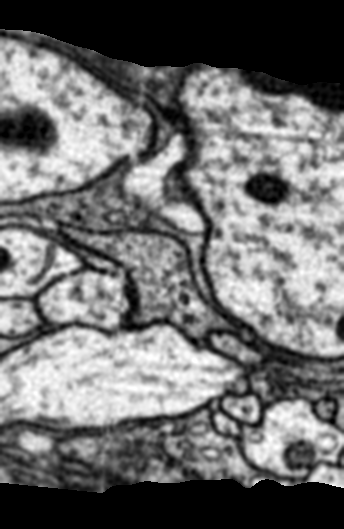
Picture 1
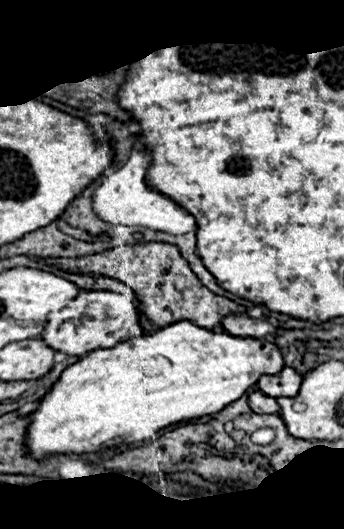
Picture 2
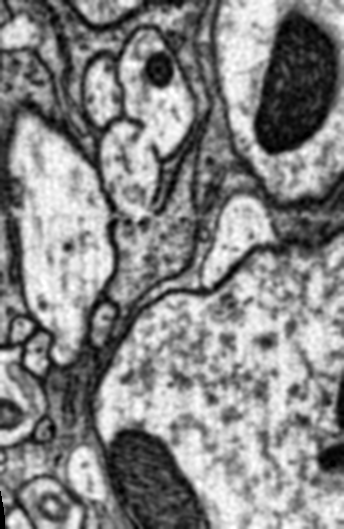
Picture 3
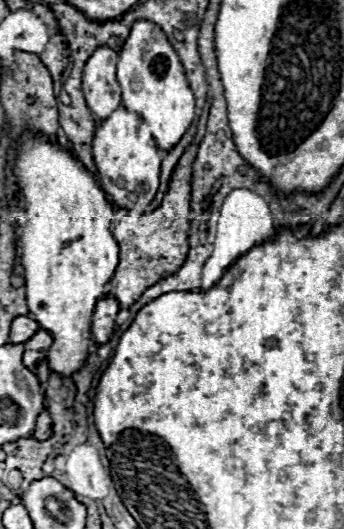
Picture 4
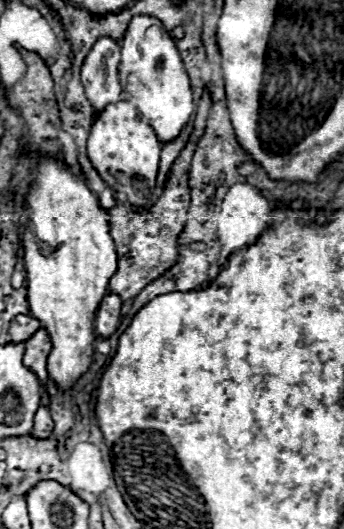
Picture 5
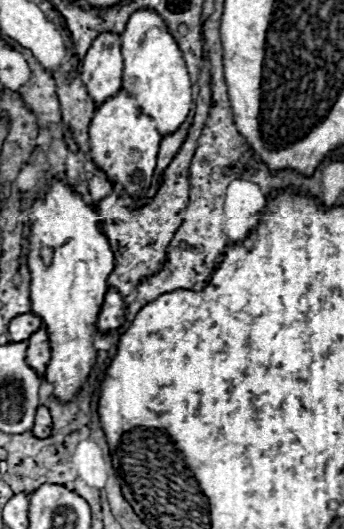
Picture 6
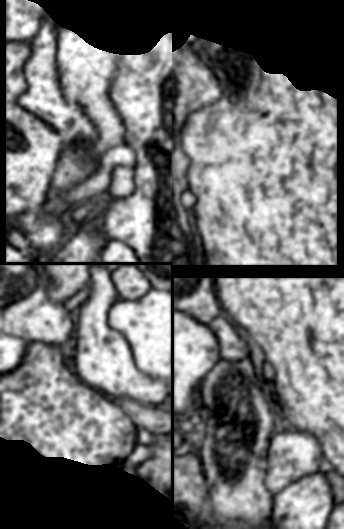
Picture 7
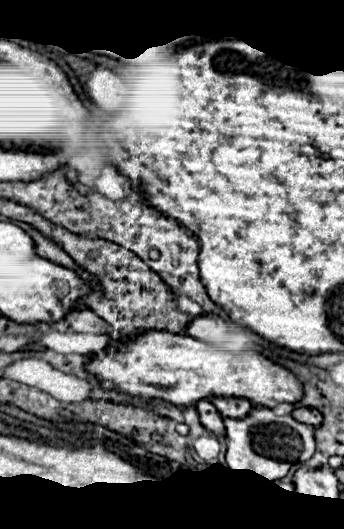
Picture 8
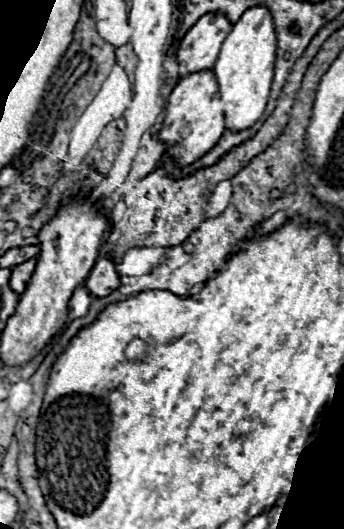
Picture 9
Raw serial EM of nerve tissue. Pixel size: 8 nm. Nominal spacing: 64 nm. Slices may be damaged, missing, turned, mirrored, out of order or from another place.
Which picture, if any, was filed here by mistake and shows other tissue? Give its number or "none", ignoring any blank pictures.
7

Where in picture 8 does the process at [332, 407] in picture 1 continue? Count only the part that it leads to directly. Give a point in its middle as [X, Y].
[313, 417]

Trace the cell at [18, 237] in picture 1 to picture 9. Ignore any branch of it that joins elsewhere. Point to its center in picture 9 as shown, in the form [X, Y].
[244, 69]

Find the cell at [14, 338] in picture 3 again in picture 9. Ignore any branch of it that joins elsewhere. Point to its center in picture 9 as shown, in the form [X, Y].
[18, 257]

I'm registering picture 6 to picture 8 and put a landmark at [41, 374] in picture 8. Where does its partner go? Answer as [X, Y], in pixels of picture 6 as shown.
[45, 151]

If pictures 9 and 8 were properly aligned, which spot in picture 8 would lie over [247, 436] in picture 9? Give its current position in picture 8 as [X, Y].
[314, 142]

